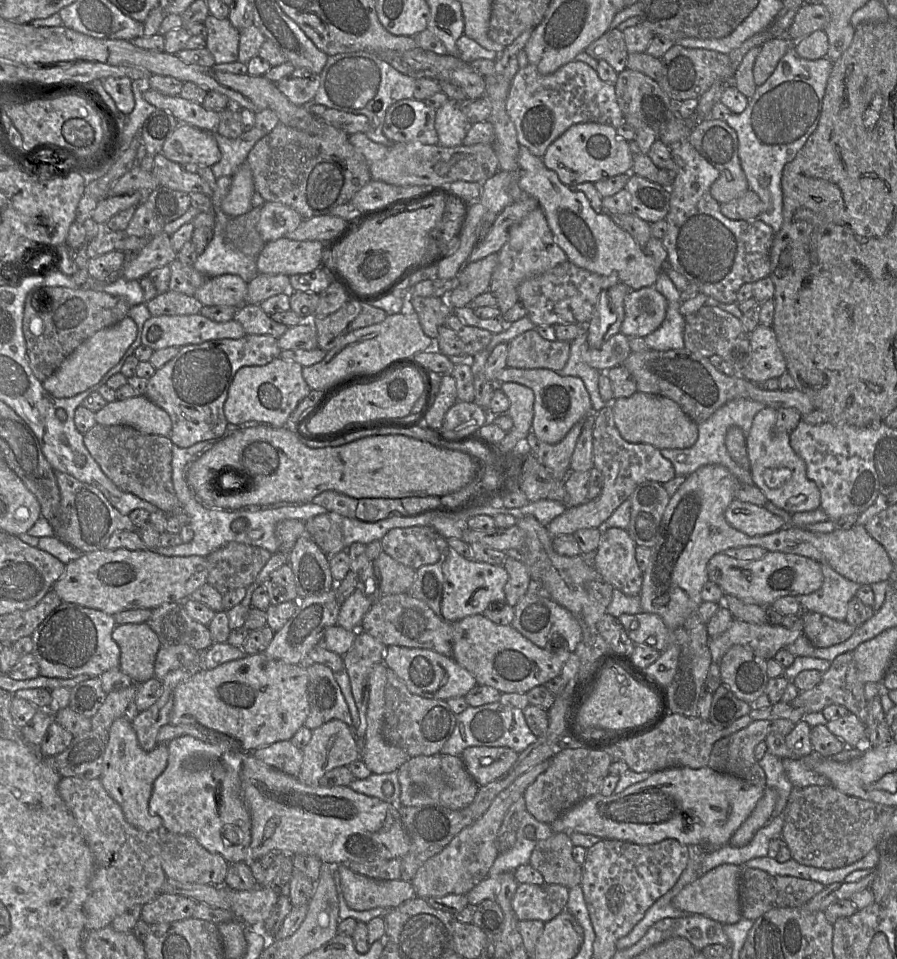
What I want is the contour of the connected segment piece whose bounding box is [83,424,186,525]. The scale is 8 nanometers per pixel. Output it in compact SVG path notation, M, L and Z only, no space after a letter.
M96 424L83 435L83 442L87 450L99 464L105 475L123 492L153 504L168 516L177 516L183 525L186 518L179 502L172 482L172 445L168 437L155 434L146 434L133 427L125 425L100 425Z

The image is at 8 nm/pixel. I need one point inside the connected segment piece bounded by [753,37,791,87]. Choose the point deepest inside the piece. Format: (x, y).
(771, 52)

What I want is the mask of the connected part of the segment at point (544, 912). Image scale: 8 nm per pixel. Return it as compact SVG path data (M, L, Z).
M521 883L512 899L518 920L550 921L566 907L569 888L559 884L542 885Z

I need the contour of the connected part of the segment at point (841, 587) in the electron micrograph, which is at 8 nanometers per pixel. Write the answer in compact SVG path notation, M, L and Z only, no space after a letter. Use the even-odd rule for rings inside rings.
M821 564L823 584L817 591L797 597L804 611L818 612L839 621L846 621L849 601L856 596L859 584L837 573L828 564Z

